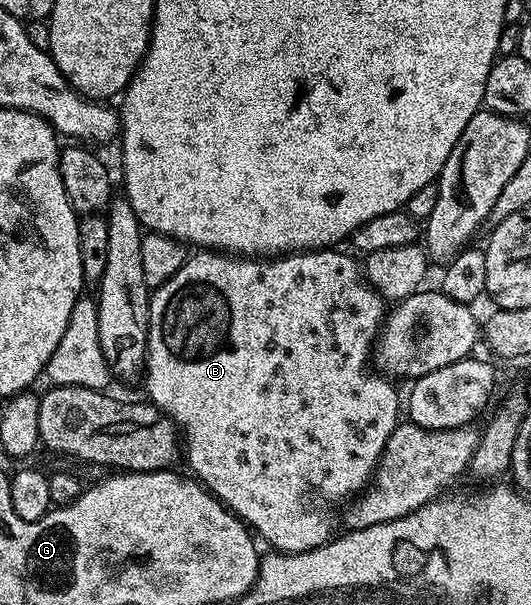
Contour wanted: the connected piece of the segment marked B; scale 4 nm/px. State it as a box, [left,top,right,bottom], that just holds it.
[142,247,402,553]

